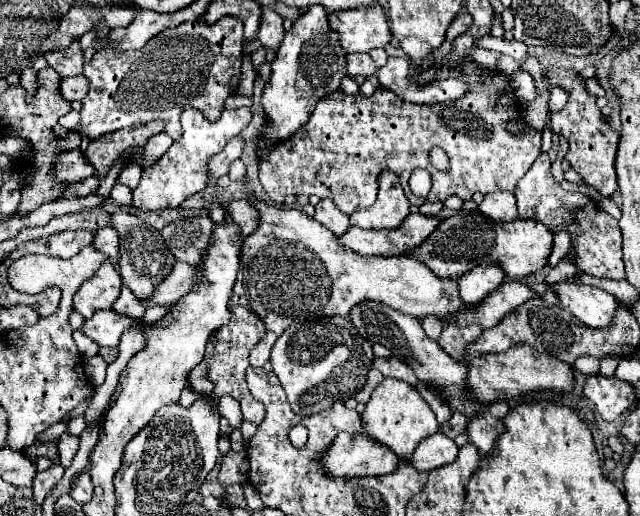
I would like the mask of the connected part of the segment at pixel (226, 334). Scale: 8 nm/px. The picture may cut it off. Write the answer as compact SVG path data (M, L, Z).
M235 307L231 309L231 321L217 331L217 345L215 353L209 357L209 379L215 383L215 391L211 393L211 399L219 399L221 395L231 395L241 403L241 413L243 419L261 423L265 417L265 407L257 399L251 397L245 381L245 371L249 367L249 353L251 349L261 341L265 335L265 325L263 321L249 309L245 307Z

